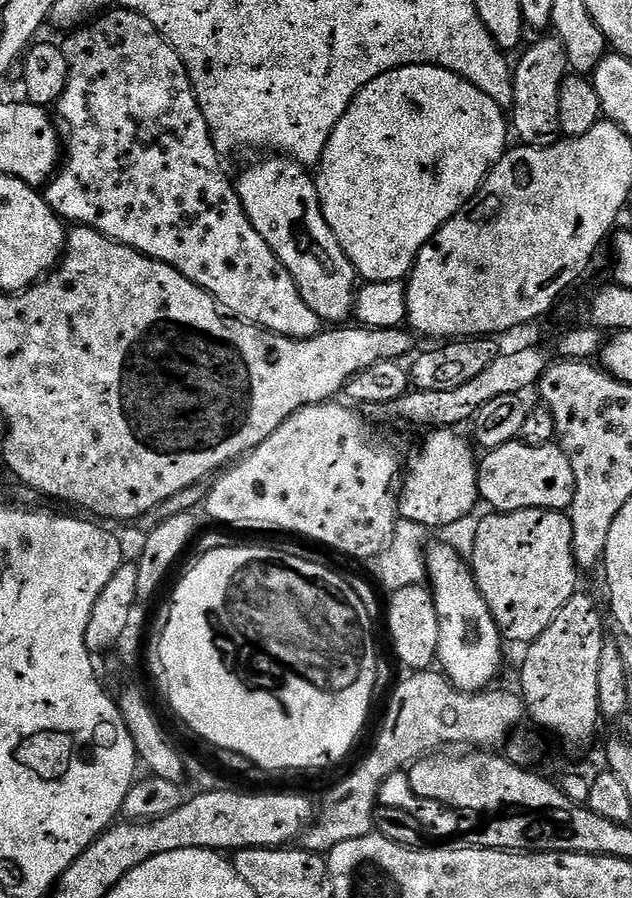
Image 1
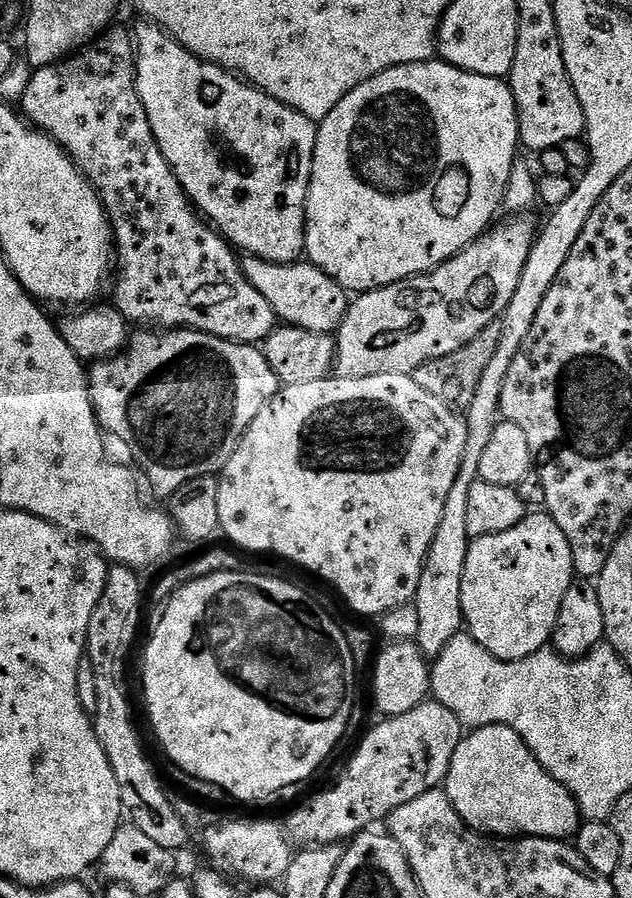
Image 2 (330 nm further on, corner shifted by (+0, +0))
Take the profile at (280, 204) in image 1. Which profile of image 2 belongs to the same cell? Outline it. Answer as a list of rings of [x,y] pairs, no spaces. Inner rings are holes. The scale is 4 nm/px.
[[[140,22],[136,32],[134,28],[134,43],[136,46],[136,89],[138,98],[146,110],[146,118],[150,118],[150,130],[154,130],[154,138],[158,142],[158,150],[162,150],[162,158],[170,166],[170,170],[183,186],[184,193],[193,205],[215,227],[229,244],[235,246],[241,253],[257,256],[266,262],[275,264],[291,264],[299,261],[305,255],[304,250],[304,203],[308,200],[308,183],[312,177],[312,159],[316,145],[317,125],[310,118],[306,118],[298,110],[270,98],[262,89],[255,88],[247,80],[227,72],[205,60],[199,60],[190,50],[186,50],[177,40],[172,39],[163,28],[151,22]]]

